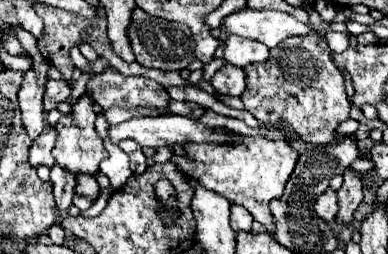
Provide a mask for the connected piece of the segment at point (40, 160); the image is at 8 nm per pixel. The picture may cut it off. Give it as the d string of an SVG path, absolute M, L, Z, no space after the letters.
M48 130L48 132L42 132L30 146L30 164L34 168L38 166L48 166L52 168L56 162L54 162L54 156L52 156L52 148L54 148L54 142L56 142L56 130Z

